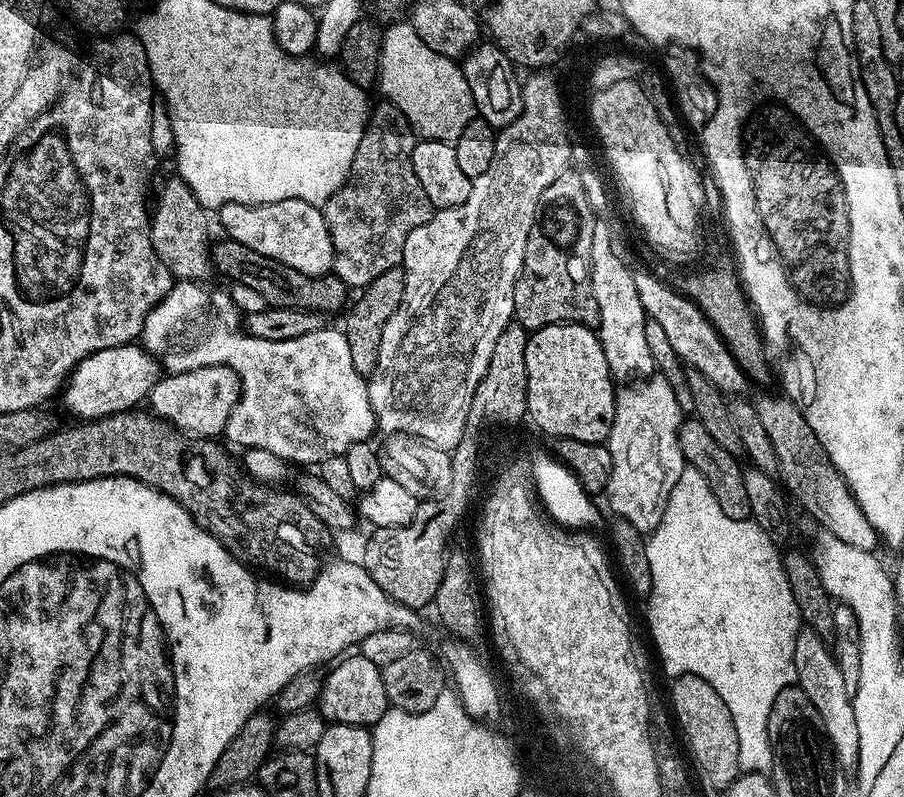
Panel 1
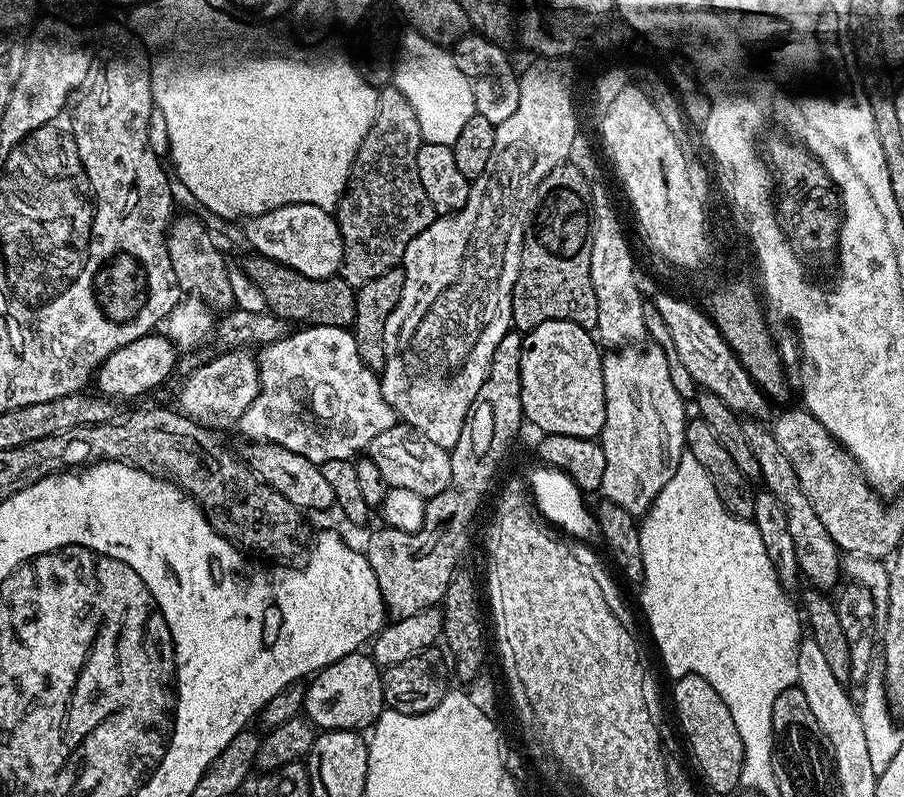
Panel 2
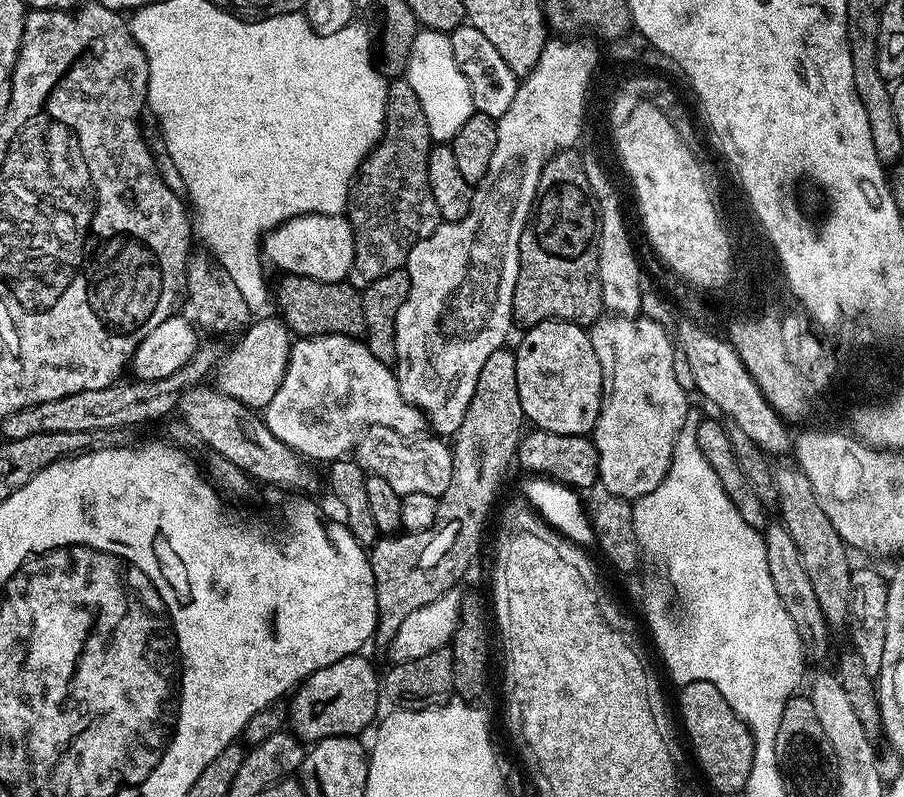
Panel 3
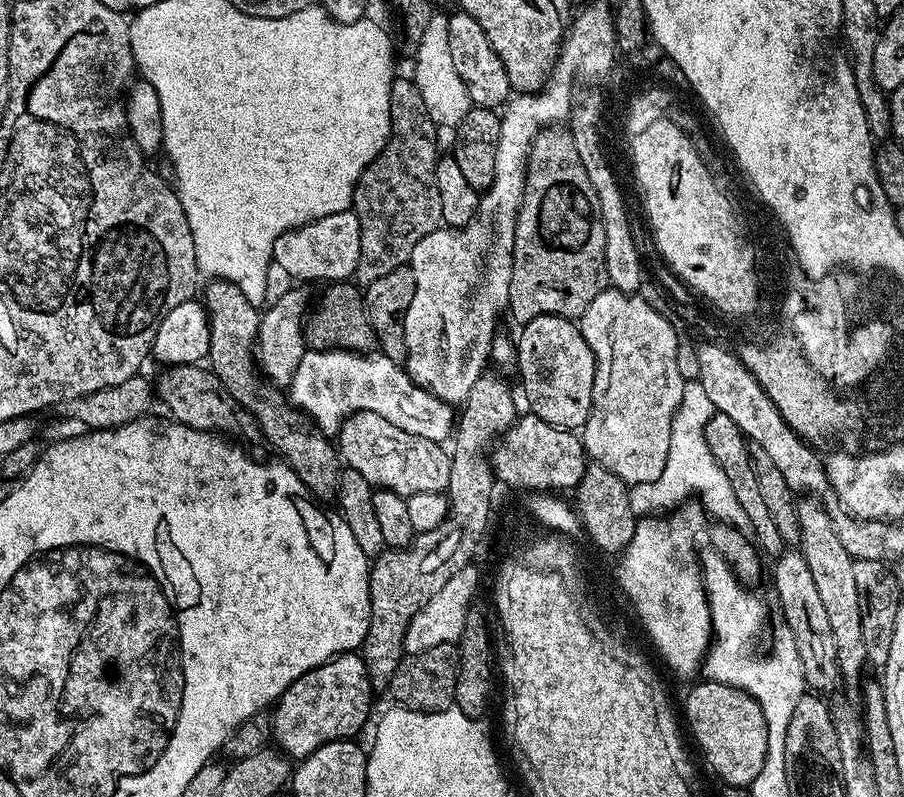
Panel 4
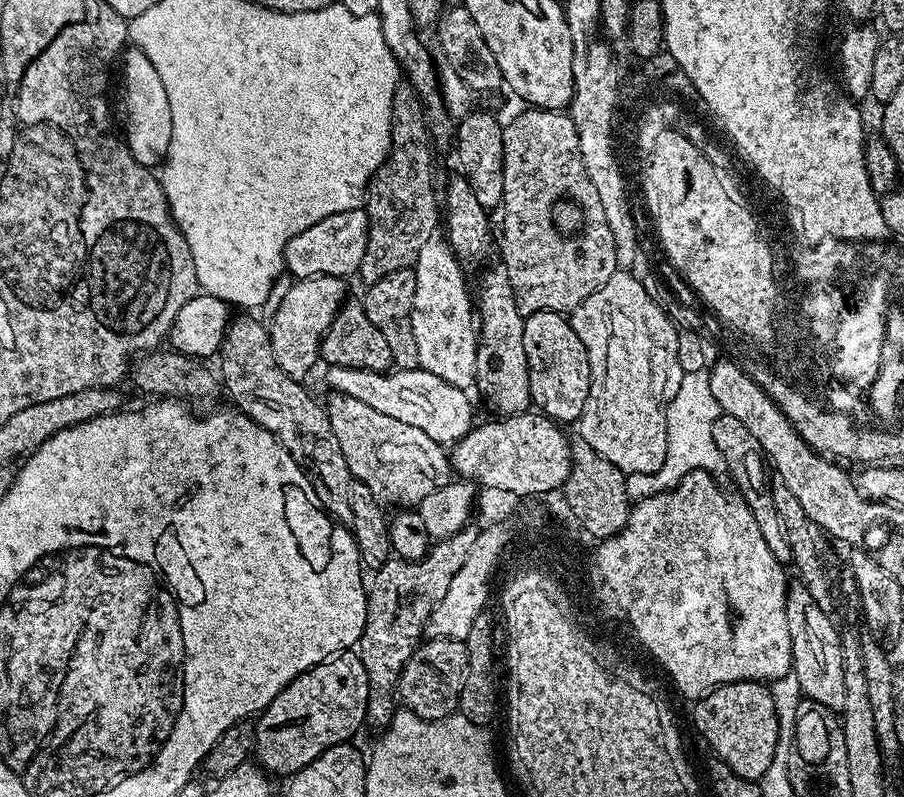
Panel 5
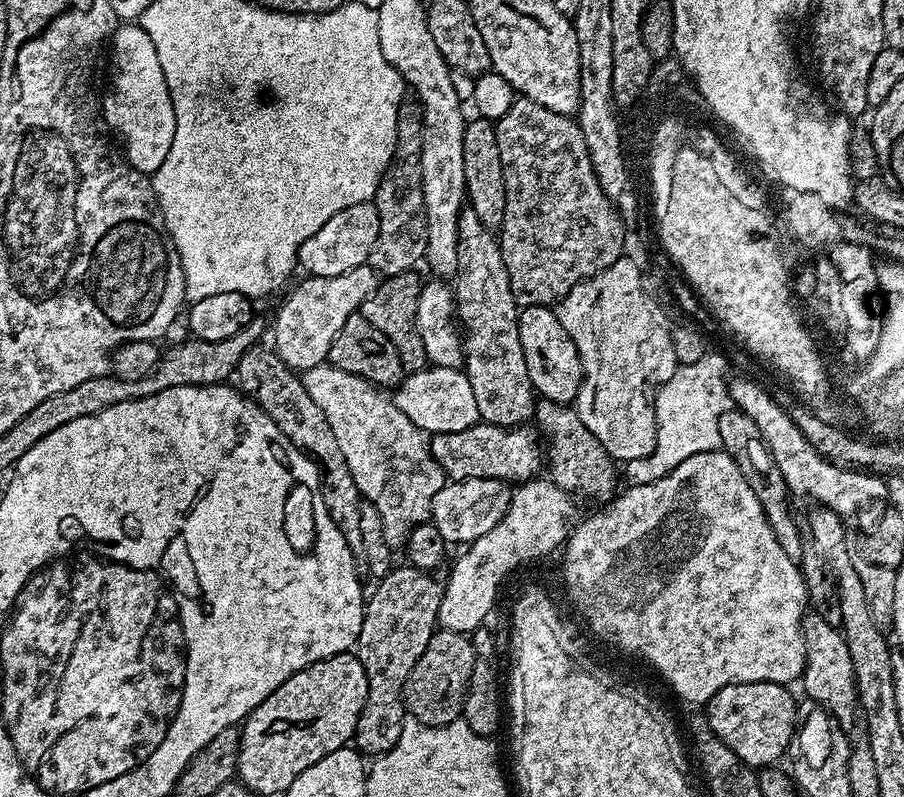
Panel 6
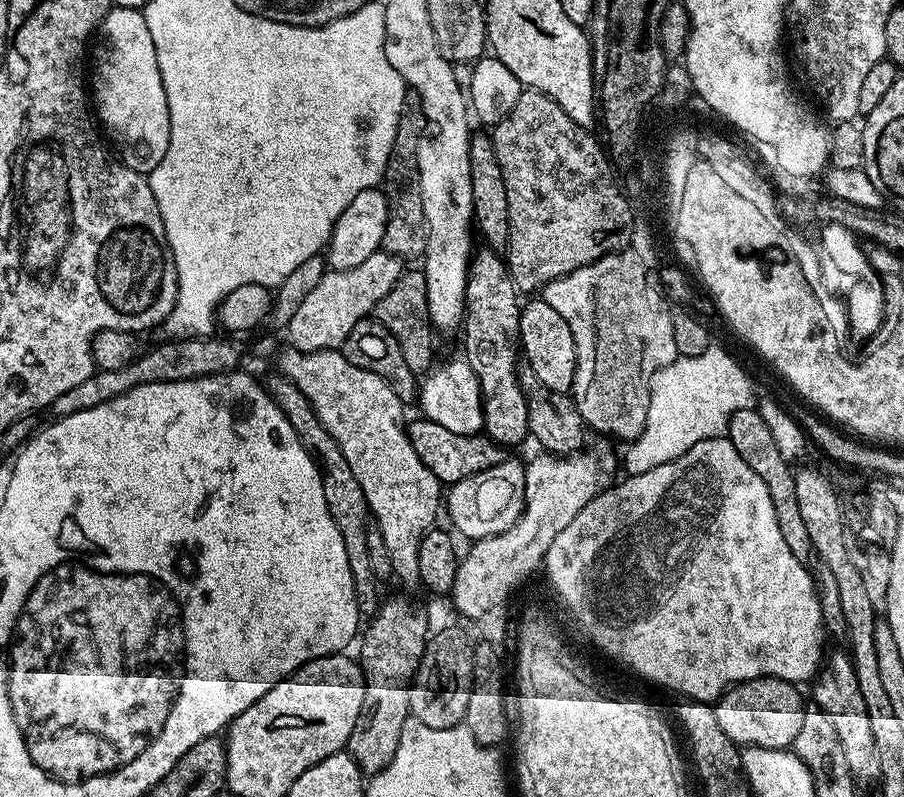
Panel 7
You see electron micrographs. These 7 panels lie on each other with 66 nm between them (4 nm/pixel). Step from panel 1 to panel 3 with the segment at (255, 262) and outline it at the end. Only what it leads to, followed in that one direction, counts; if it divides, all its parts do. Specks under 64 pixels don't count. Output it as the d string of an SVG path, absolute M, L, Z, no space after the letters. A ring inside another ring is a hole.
M305 276L279 277L280 285L275 285L274 300L280 303L279 315L288 325L289 333L300 338L309 336L350 336L363 337L364 315L362 314L361 289L355 288L347 280L322 282L318 278Z

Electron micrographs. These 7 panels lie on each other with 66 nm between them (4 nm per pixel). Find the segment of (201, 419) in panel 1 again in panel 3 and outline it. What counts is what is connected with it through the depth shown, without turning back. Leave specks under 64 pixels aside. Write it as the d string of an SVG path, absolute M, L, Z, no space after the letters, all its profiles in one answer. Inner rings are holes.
M279 315L267 316L253 319L248 327L243 329L239 337L241 340L225 353L214 369L214 387L253 410L262 410L268 405L270 398L274 398L286 374L288 356L292 353L293 341L290 339L288 325Z

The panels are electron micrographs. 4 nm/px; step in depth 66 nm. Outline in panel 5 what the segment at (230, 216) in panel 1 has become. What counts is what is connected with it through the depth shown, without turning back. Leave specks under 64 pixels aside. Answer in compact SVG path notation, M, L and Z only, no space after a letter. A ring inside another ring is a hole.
M363 207L342 210L342 214L330 214L322 222L314 222L302 234L294 234L284 247L284 263L293 277L301 276L343 276L359 273L362 254L366 254L368 241L368 214Z

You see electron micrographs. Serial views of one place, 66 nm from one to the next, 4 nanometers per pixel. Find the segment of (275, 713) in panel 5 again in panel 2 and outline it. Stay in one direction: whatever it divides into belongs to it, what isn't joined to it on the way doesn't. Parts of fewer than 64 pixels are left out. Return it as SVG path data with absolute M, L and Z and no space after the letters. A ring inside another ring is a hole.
M363 651L351 652L346 658L326 665L307 681L304 690L303 715L320 730L368 730L384 711L381 669L371 655Z

